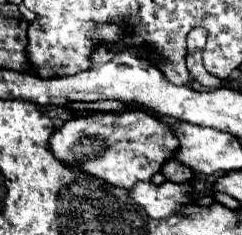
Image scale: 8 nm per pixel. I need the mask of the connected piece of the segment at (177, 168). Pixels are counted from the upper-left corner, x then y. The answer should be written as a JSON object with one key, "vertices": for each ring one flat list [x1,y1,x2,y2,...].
{"vertices":[[171,158,171,160,167,160,167,162,161,166,161,174,165,176,165,180,181,184,181,182,187,182,187,180,193,176,193,170,187,168,185,164,181,164,181,162,177,162,177,160]]}

